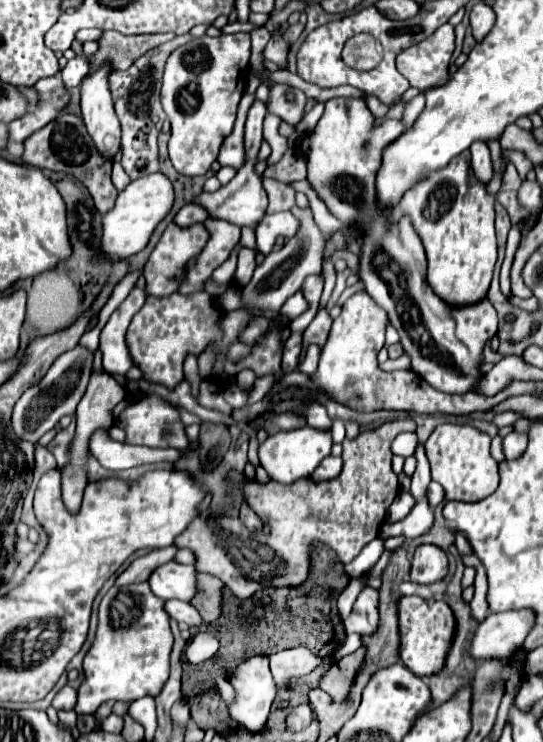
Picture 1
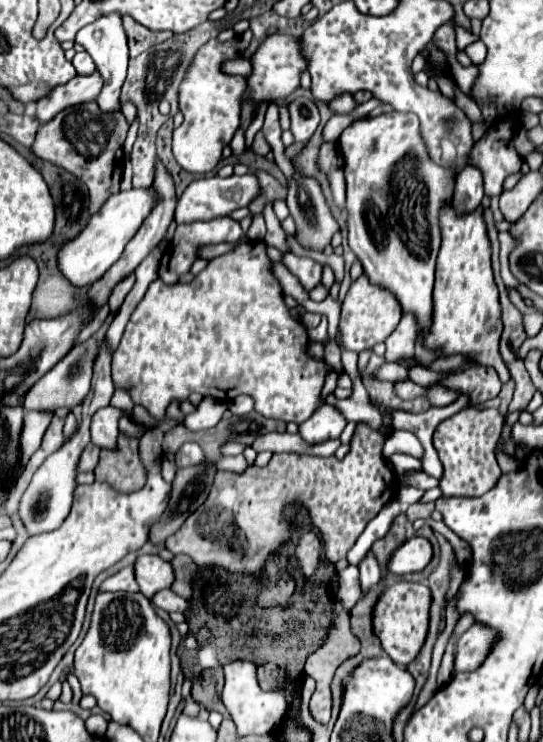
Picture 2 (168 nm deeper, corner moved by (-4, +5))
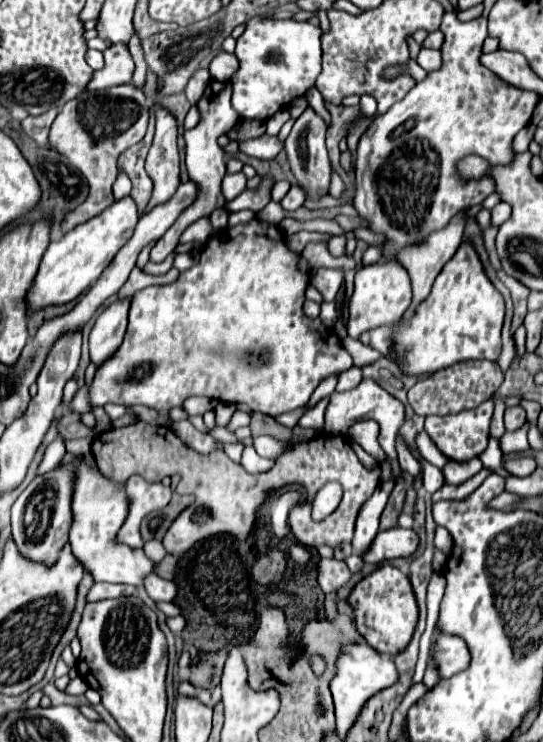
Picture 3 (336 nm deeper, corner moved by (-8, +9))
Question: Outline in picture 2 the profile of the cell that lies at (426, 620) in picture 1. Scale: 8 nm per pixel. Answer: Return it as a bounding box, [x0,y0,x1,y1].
[374,581,432,665]

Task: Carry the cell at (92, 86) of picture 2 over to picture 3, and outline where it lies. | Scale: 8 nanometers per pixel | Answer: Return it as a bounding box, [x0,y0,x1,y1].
[88,45,136,89]

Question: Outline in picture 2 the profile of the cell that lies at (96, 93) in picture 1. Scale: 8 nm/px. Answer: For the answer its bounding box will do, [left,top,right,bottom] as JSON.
[76,13,128,113]

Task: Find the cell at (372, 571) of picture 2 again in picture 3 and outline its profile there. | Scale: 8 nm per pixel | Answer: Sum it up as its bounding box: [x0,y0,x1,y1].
[352,479,396,555]

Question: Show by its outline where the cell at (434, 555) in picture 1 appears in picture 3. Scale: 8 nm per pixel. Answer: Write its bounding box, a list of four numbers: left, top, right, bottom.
[362,527,418,563]

